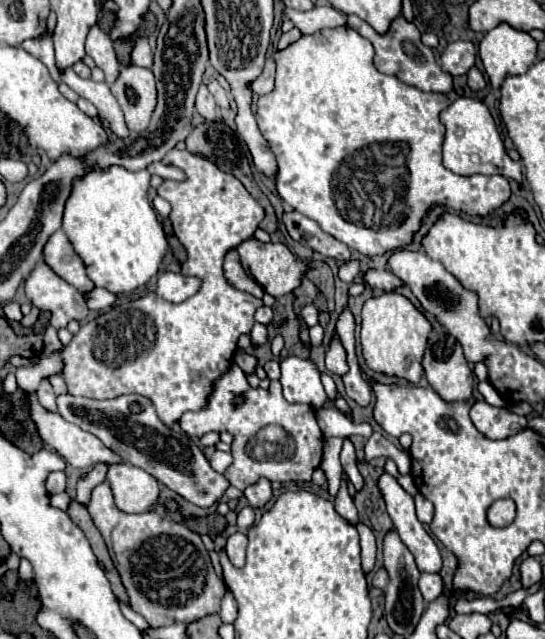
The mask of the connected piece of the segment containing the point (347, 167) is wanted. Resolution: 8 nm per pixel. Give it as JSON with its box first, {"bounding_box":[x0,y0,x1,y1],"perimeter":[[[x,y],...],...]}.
{"bounding_box":[256,24,510,256],"perimeter":[[[348,24],[338,26],[338,28],[324,28],[324,30],[318,30],[310,36],[302,34],[300,40],[292,42],[284,50],[276,50],[272,56],[274,56],[274,62],[276,62],[276,82],[274,82],[274,90],[270,94],[264,94],[264,96],[258,98],[256,122],[258,122],[262,136],[270,144],[270,150],[274,152],[276,162],[278,162],[278,170],[274,174],[276,192],[286,204],[290,204],[300,214],[318,222],[324,232],[338,238],[346,246],[350,246],[350,248],[354,248],[354,250],[358,250],[360,254],[366,254],[366,256],[384,254],[386,250],[398,250],[412,240],[412,234],[418,230],[420,220],[422,220],[422,216],[424,216],[424,212],[430,204],[446,204],[446,206],[450,206],[454,210],[462,210],[470,216],[488,216],[492,210],[496,210],[502,202],[506,202],[510,198],[510,184],[504,176],[482,176],[482,174],[458,176],[458,174],[454,174],[454,172],[450,172],[442,166],[442,140],[444,140],[446,128],[438,120],[438,114],[444,108],[450,106],[448,96],[446,94],[434,94],[434,92],[422,92],[414,86],[400,82],[396,76],[388,76],[388,74],[378,72],[374,62],[372,62],[374,48],[372,48],[370,40],[362,38]]]}

